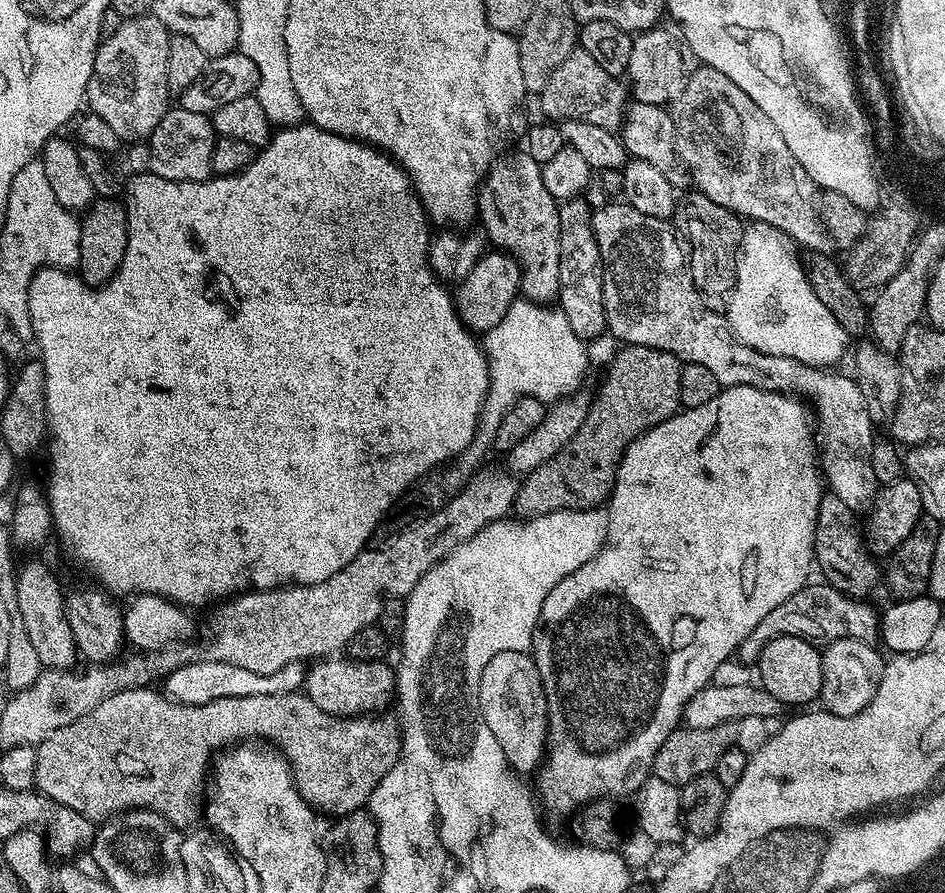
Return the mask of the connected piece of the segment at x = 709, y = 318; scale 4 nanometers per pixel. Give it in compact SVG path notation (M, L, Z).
M608 202L605 208L597 207L593 211L592 229L604 271L602 302L606 310L607 335L621 340L619 343L624 346L650 346L654 350L666 350L674 354L684 364L706 366L706 370L710 370L710 374L718 378L721 386L754 386L763 392L783 392L803 398L814 413L814 435L818 441L818 459L827 491L838 494L838 498L846 502L846 506L857 510L867 509L876 499L878 491L874 466L870 463L874 425L867 414L866 401L853 377L848 374L839 376L836 370L815 368L794 358L767 356L740 343L732 335L727 319L717 309L706 307L697 294L692 274L688 271L685 245L668 220L650 218L627 202Z

